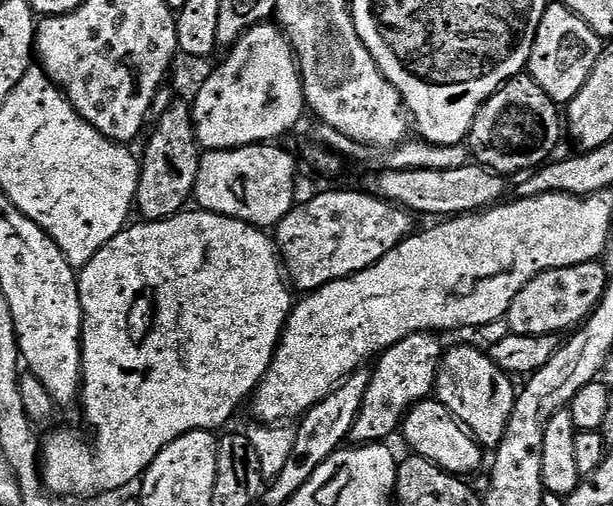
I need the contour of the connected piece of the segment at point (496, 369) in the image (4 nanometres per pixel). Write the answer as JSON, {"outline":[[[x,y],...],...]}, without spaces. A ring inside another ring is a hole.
{"outline":[[[449,346],[445,350],[434,395],[442,405],[446,405],[446,409],[450,409],[458,422],[476,436],[481,447],[494,449],[510,425],[518,391],[515,386],[512,388],[513,380],[493,361],[491,354],[476,347]]]}

